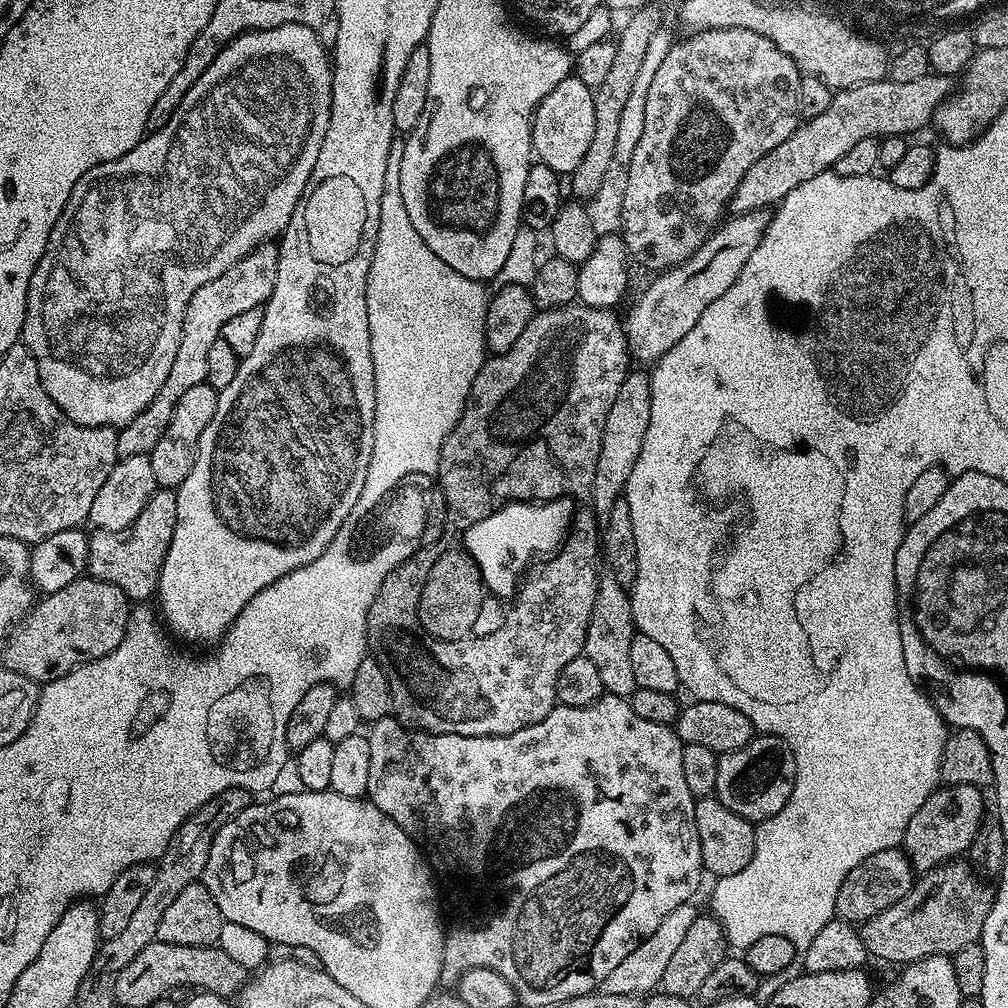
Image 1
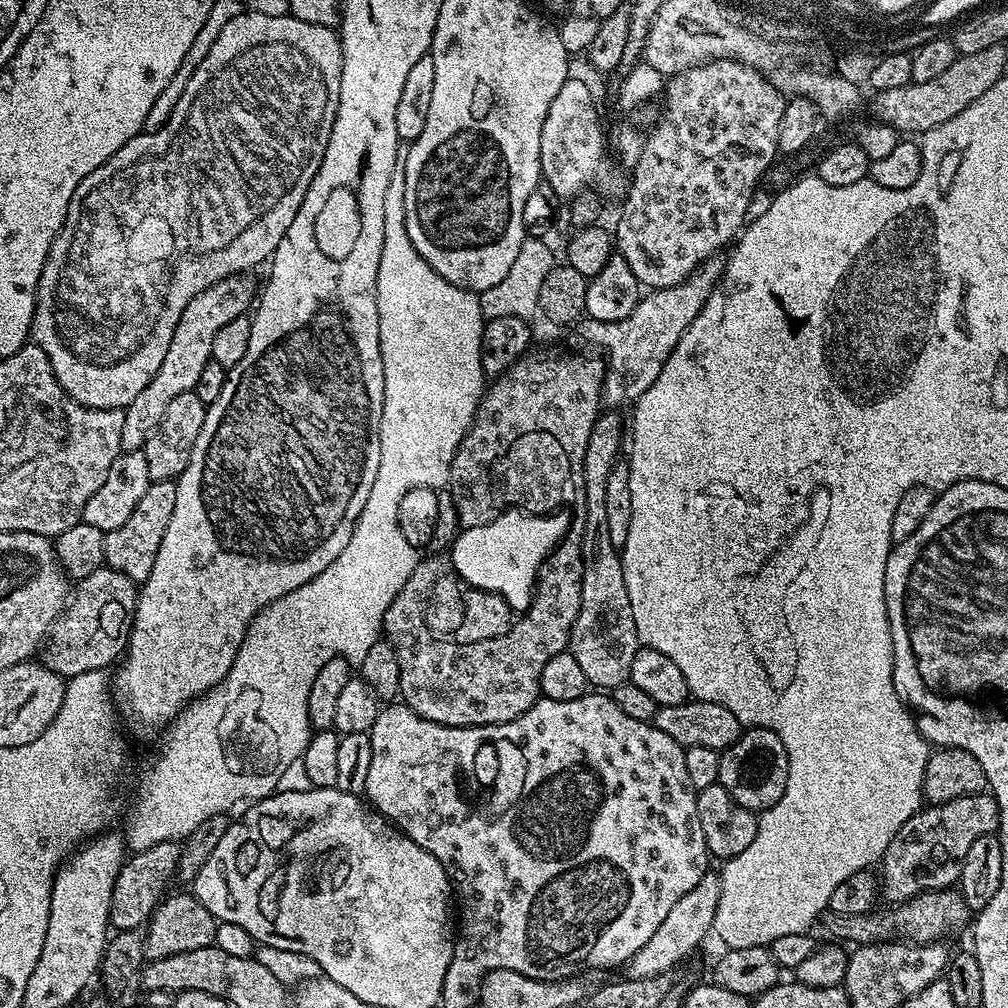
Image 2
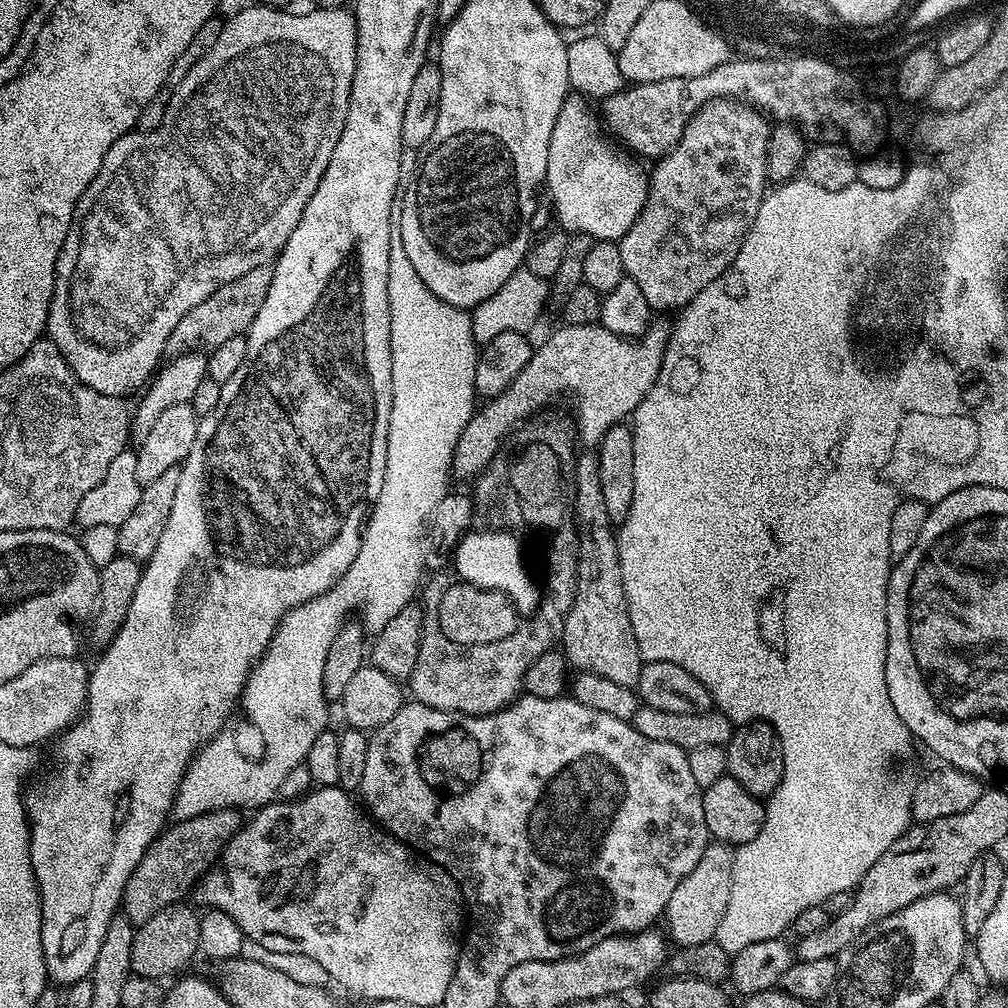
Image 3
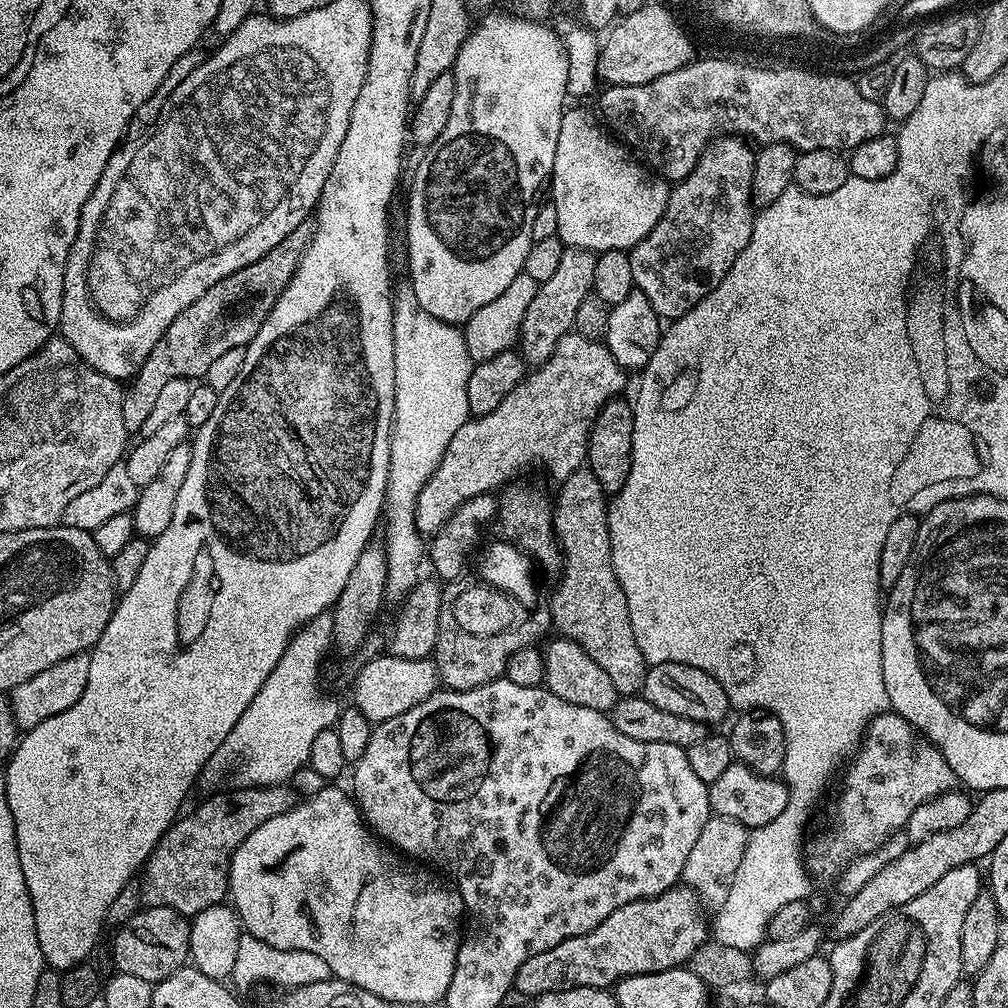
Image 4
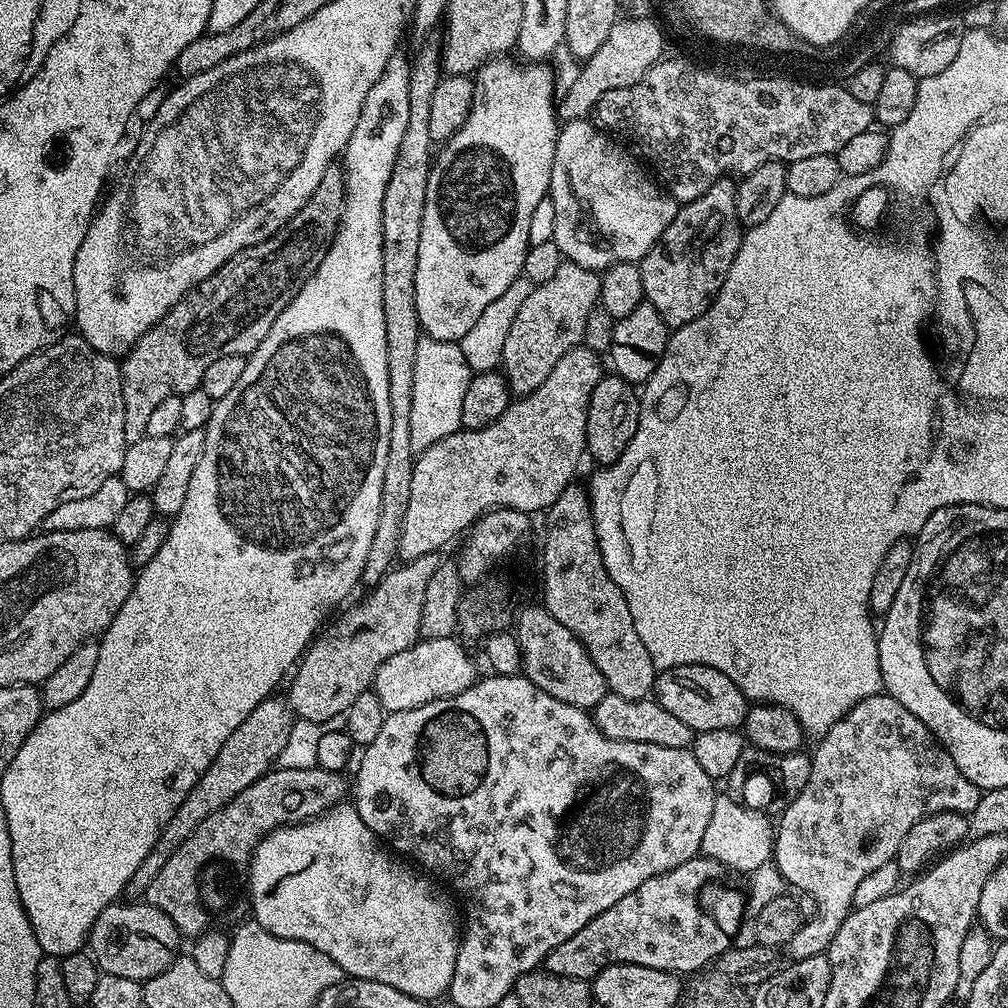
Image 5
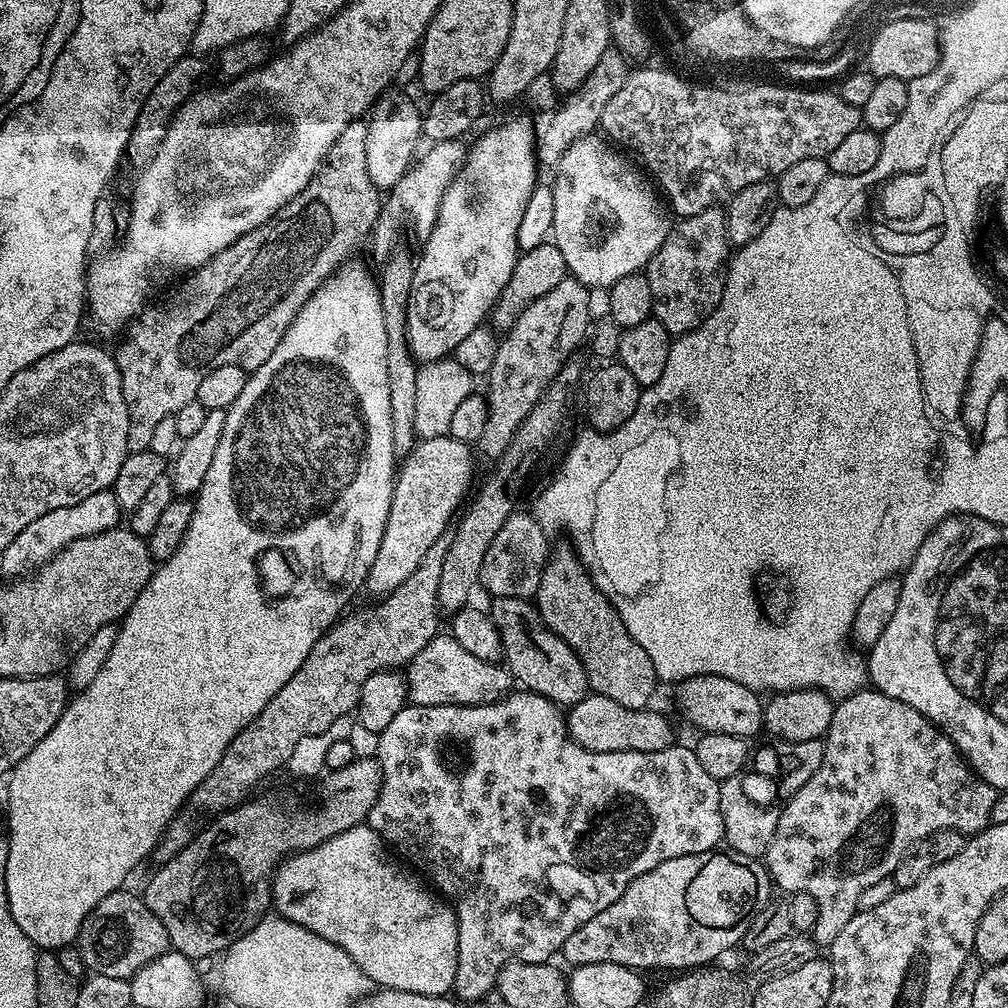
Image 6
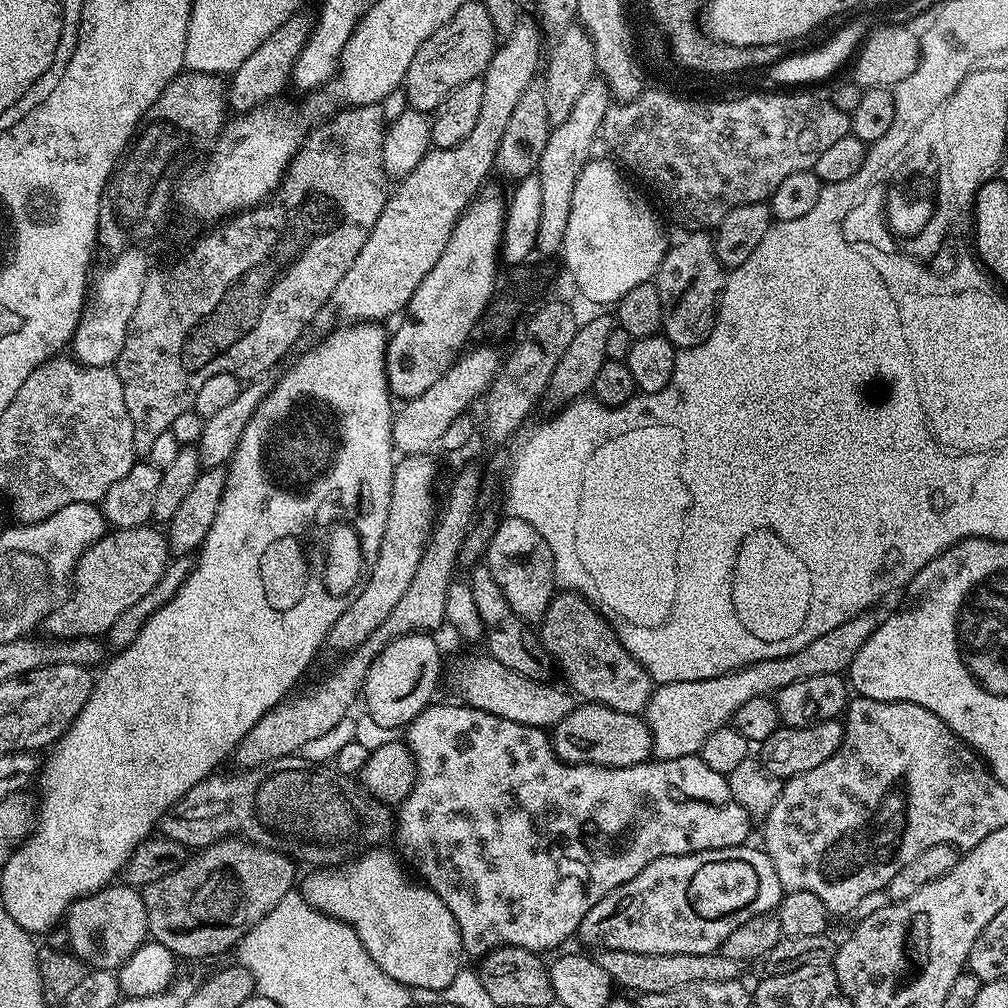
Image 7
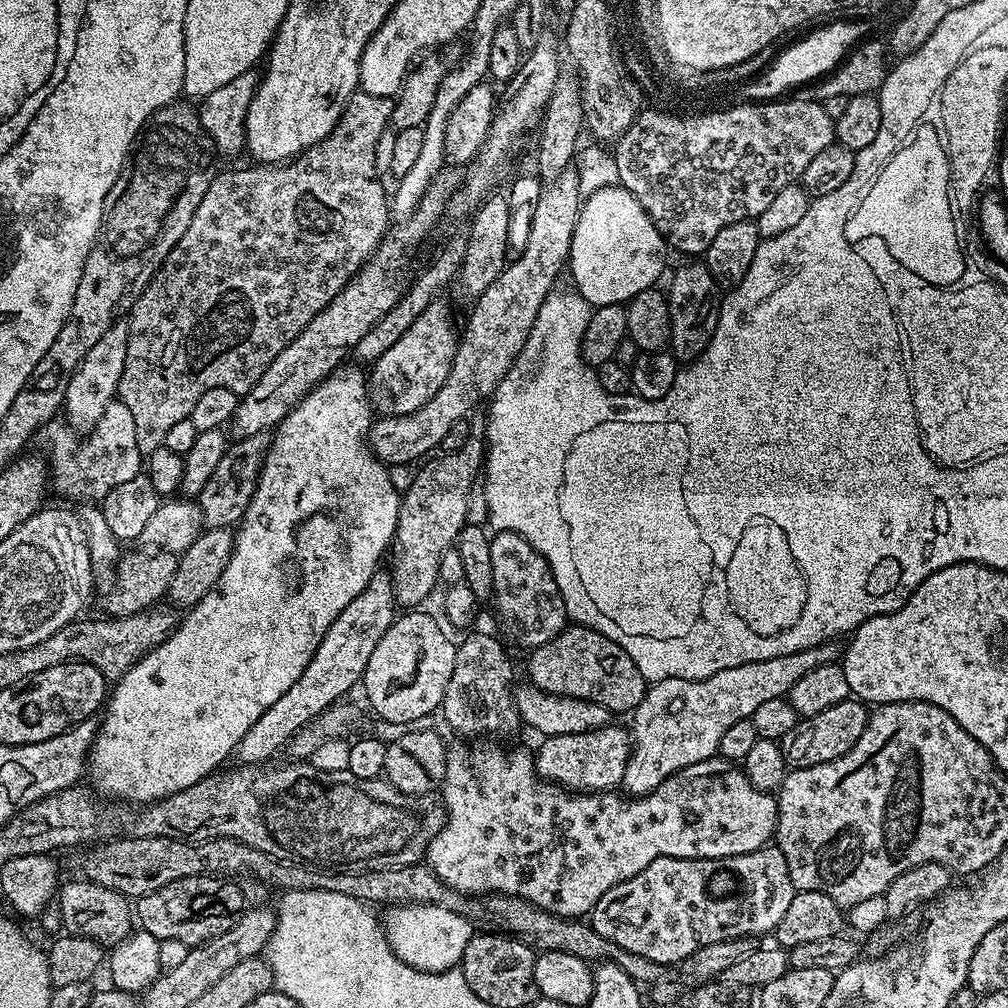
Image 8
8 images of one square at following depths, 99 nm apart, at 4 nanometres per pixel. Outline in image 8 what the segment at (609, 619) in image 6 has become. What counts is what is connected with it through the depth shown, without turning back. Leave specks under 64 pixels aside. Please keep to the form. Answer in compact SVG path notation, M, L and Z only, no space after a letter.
M573 623L550 642L531 649L529 656L532 657L528 660L527 679L535 688L540 688L543 692L549 692L555 696L569 696L598 702L602 706L606 706L609 713L612 714L616 714L616 712L631 713L640 705L646 691L646 681L642 678L638 666L634 666L630 654L626 654L626 650L622 650L622 646L618 646L616 640L606 638L593 628L585 628L583 624Z

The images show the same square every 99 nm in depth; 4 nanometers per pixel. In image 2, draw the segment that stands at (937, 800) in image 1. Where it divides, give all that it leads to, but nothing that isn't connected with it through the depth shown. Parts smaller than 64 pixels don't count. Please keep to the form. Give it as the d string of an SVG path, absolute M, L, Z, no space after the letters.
M981 794L978 796L963 796L954 798L954 802L945 804L933 804L921 807L916 812L898 834L894 834L894 842L890 842L888 849L884 851L883 860L878 864L878 879L883 899L889 905L895 906L904 904L907 900L913 900L923 892L938 892L948 890L959 881L962 862L966 858L966 853L970 846L978 838L991 836L1000 827L1000 811L998 802L991 794Z

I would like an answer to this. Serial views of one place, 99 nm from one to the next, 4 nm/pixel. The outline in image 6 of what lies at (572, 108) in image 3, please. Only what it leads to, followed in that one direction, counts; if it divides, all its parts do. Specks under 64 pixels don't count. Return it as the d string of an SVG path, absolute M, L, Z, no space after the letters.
M596 134L583 136L570 146L570 150L566 150L560 163L555 165L556 180L551 181L554 194L551 239L562 250L570 276L589 290L607 290L614 282L626 278L626 274L641 271L668 237L669 209L662 203L657 189L651 183L648 185L619 154L607 139Z

